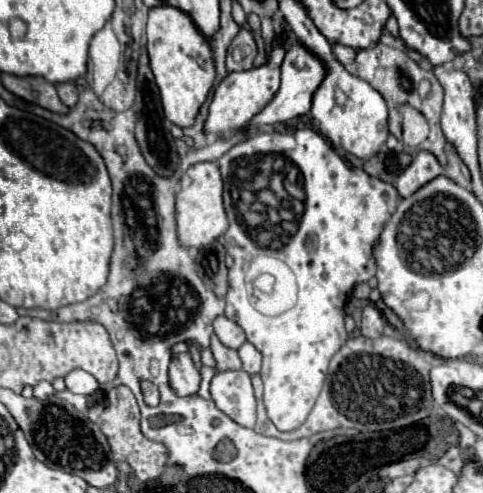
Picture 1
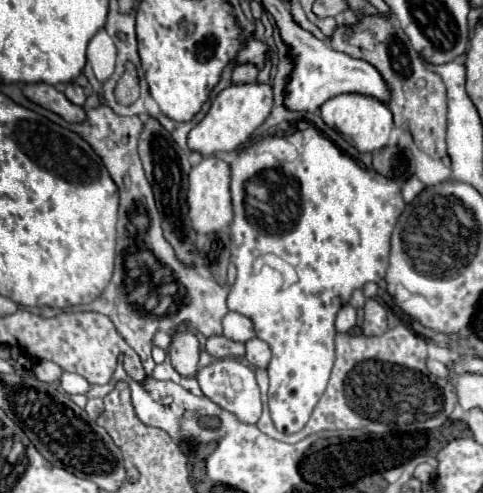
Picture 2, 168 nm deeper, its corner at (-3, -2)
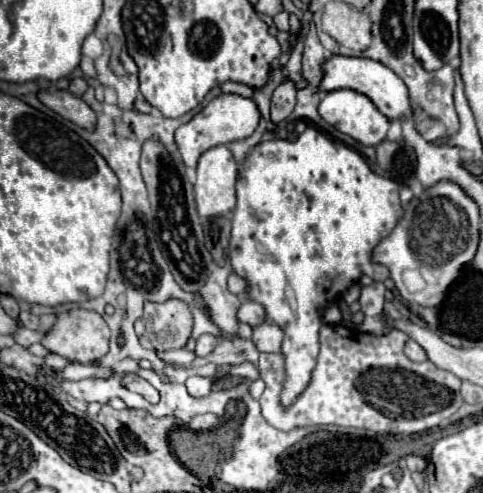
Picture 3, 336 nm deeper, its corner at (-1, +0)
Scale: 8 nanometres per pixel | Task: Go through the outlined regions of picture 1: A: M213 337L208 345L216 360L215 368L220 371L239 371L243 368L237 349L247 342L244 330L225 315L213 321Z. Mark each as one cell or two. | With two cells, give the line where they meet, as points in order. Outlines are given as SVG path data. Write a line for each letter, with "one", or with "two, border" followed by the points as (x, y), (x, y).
A: two, border (214, 334), (223, 344), (236, 350)

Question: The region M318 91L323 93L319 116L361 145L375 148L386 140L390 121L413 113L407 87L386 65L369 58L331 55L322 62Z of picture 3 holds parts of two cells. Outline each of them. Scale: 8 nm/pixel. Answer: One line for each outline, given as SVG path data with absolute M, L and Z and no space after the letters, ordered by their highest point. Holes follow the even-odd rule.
M331 55L327 61L322 62L322 74L318 91L323 94L337 89L351 89L367 97L375 107L390 120L409 116L413 113L413 105L410 104L407 87L402 79L399 79L386 65L369 58L346 57L345 55Z
M337 89L337 91L323 94L318 113L326 123L338 129L340 133L349 135L361 145L373 148L386 140L387 131L390 128L391 120L375 107L369 97L351 89Z

